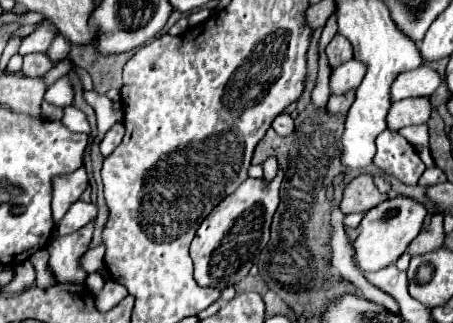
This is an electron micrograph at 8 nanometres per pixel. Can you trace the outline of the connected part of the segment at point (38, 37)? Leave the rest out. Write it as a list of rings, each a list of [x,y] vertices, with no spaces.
[[[44,21],[30,37],[26,37],[22,41],[22,45],[18,49],[18,55],[28,55],[28,53],[36,53],[36,51],[44,53],[50,47],[50,43],[56,35],[58,33],[54,31],[54,25],[50,21]]]

